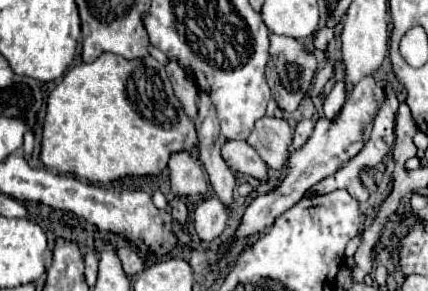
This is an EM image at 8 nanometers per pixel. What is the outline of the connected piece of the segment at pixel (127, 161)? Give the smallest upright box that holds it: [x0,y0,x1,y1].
[39,53,197,183]

